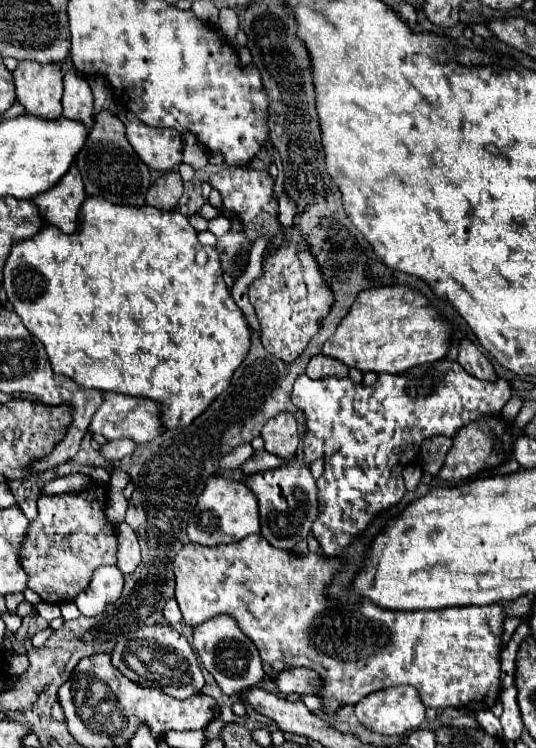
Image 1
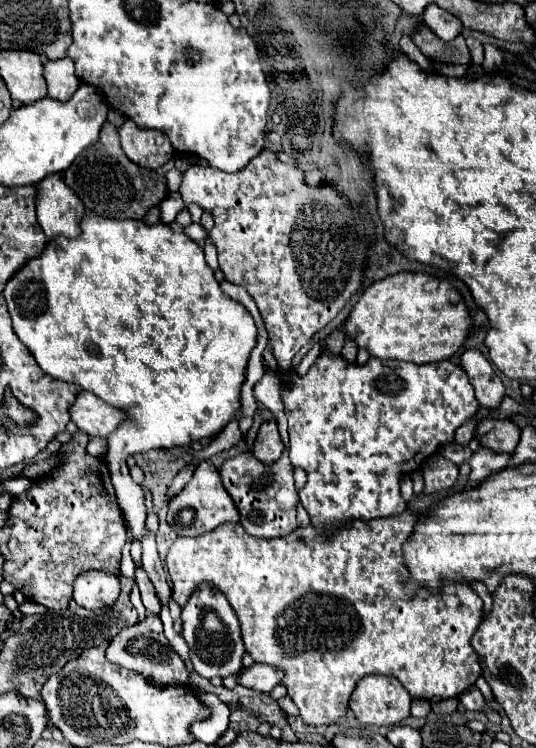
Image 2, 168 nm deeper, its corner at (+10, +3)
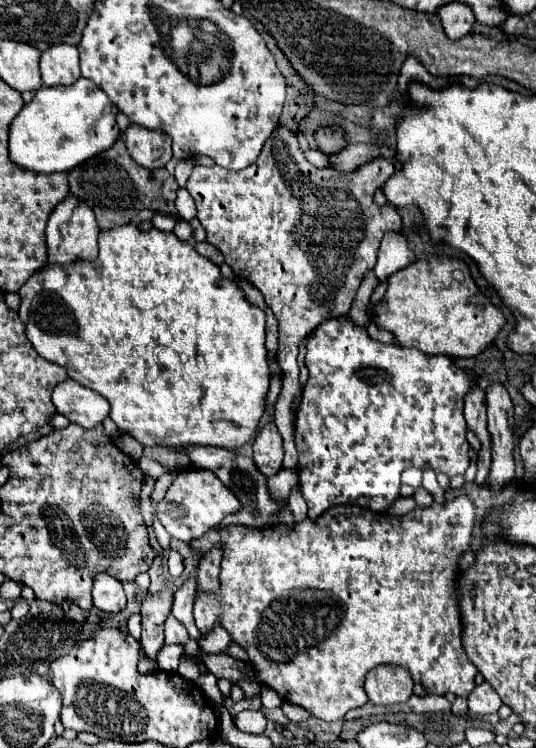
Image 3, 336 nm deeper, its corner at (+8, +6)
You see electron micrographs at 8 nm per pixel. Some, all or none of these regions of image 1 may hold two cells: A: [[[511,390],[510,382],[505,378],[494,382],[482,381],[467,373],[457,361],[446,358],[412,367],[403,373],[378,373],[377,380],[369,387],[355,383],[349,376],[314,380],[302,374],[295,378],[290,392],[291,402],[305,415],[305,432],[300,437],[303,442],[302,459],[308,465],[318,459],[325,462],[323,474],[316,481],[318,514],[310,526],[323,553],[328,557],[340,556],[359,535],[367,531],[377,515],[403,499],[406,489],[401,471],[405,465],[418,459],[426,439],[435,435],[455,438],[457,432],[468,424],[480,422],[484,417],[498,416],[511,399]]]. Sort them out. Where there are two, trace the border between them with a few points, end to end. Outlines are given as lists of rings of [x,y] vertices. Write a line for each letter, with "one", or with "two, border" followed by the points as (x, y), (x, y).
A: one

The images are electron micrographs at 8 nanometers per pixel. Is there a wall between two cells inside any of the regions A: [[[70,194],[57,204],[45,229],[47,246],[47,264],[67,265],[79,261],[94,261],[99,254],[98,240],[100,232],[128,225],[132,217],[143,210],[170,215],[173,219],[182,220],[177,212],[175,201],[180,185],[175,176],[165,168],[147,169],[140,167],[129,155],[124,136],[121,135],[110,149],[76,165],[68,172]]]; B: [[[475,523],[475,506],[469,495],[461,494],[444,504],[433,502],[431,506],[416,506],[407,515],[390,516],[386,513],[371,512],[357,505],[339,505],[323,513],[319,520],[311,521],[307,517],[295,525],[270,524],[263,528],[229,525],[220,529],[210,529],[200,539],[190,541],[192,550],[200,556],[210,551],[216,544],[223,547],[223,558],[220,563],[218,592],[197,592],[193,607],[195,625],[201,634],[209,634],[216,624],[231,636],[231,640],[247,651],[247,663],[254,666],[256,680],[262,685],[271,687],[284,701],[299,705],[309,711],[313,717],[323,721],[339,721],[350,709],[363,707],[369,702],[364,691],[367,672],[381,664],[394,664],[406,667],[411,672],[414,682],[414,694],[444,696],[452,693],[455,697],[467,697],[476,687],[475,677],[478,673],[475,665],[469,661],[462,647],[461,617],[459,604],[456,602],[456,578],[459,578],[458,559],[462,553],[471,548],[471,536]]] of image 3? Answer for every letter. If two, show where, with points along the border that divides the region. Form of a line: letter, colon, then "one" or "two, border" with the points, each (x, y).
A: two, border (70, 194), (81, 200), (91, 210), (100, 231)
B: one

